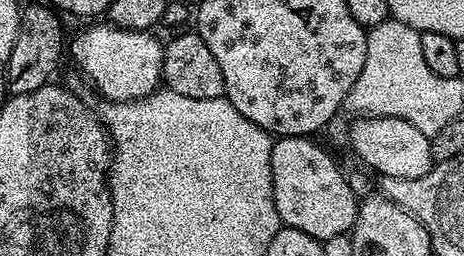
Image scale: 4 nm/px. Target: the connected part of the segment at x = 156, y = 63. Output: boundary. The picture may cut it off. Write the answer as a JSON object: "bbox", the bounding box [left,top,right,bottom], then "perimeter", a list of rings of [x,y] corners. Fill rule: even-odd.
{"bbox":[70,24,164,102],"perimeter":[[[111,24],[92,26],[76,39],[71,39],[70,54],[76,57],[80,70],[96,85],[98,93],[108,102],[132,102],[135,98],[146,98],[155,94],[162,82],[164,72],[164,46],[155,38],[155,33],[146,30],[123,30]]]}

